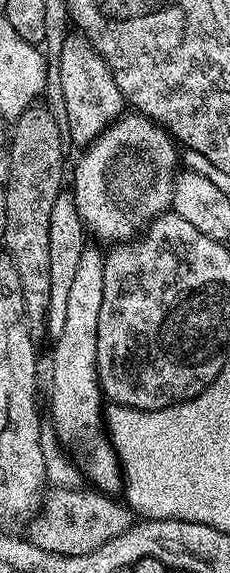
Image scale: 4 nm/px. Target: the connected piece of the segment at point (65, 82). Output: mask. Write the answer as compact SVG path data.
M82 37L65 40L63 43L63 48L61 48L59 51L59 91L61 94L63 94L63 111L65 114L67 114L67 123L65 119L66 134L69 136L70 142L72 139L72 141L79 146L79 149L85 149L88 145L90 145L91 142L93 142L94 139L101 137L101 133L105 133L107 126L110 123L115 122L115 120L118 119L120 115L124 114L125 111L125 100L123 98L123 94L121 93L121 89L117 89L117 81L113 81L113 73L107 67L107 60L97 53L97 49L92 43L90 43L89 40Z

